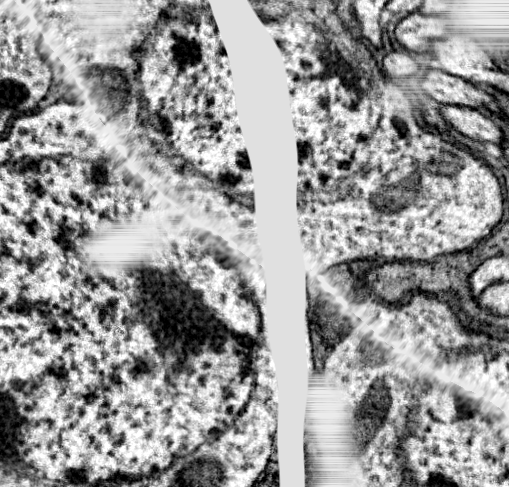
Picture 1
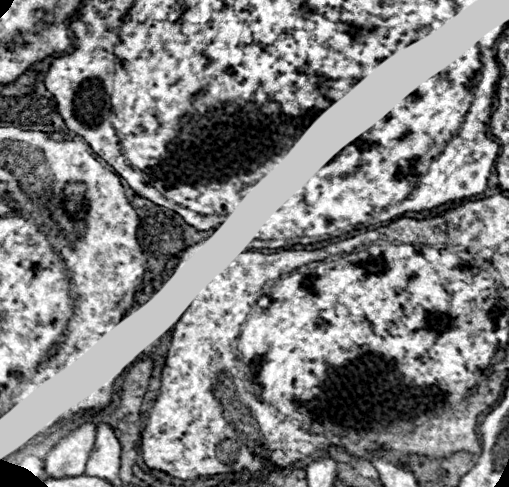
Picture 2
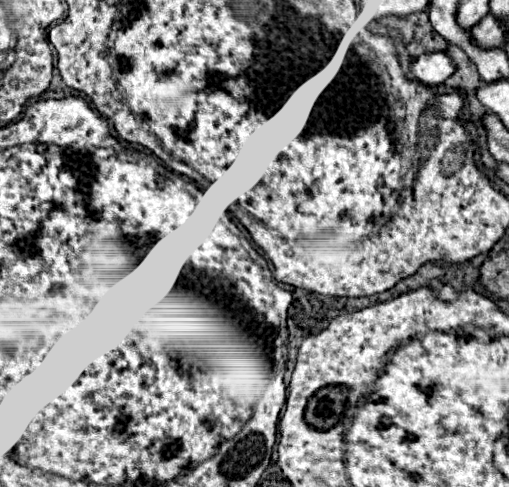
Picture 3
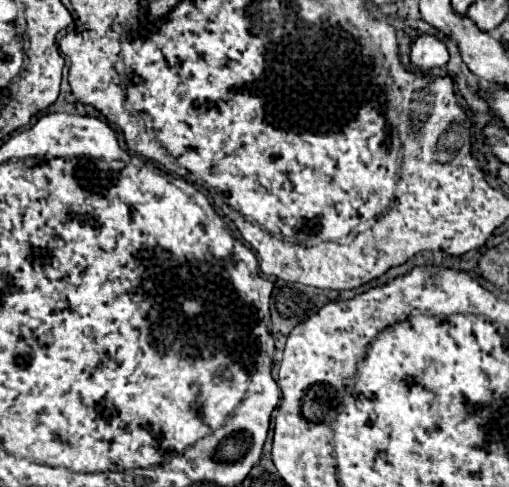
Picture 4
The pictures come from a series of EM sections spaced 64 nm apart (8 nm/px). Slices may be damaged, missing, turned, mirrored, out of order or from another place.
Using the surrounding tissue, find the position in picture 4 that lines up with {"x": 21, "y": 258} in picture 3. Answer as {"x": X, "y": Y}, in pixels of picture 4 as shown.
{"x": 36, "y": 270}

